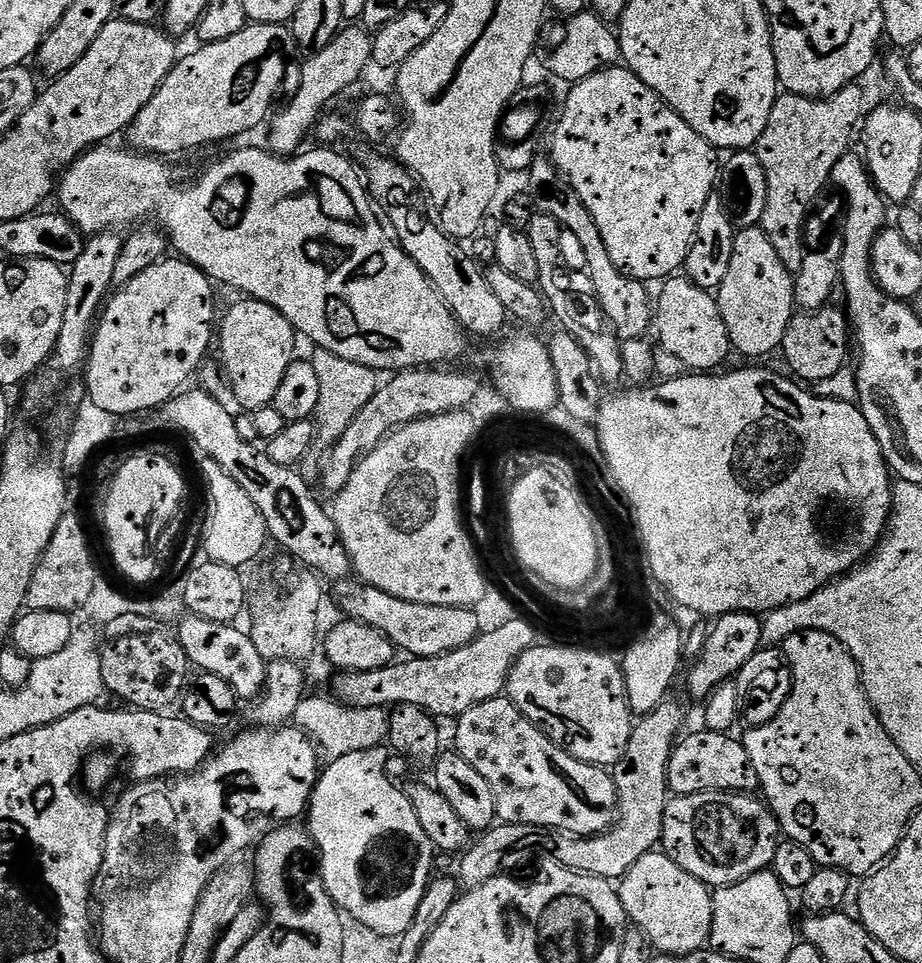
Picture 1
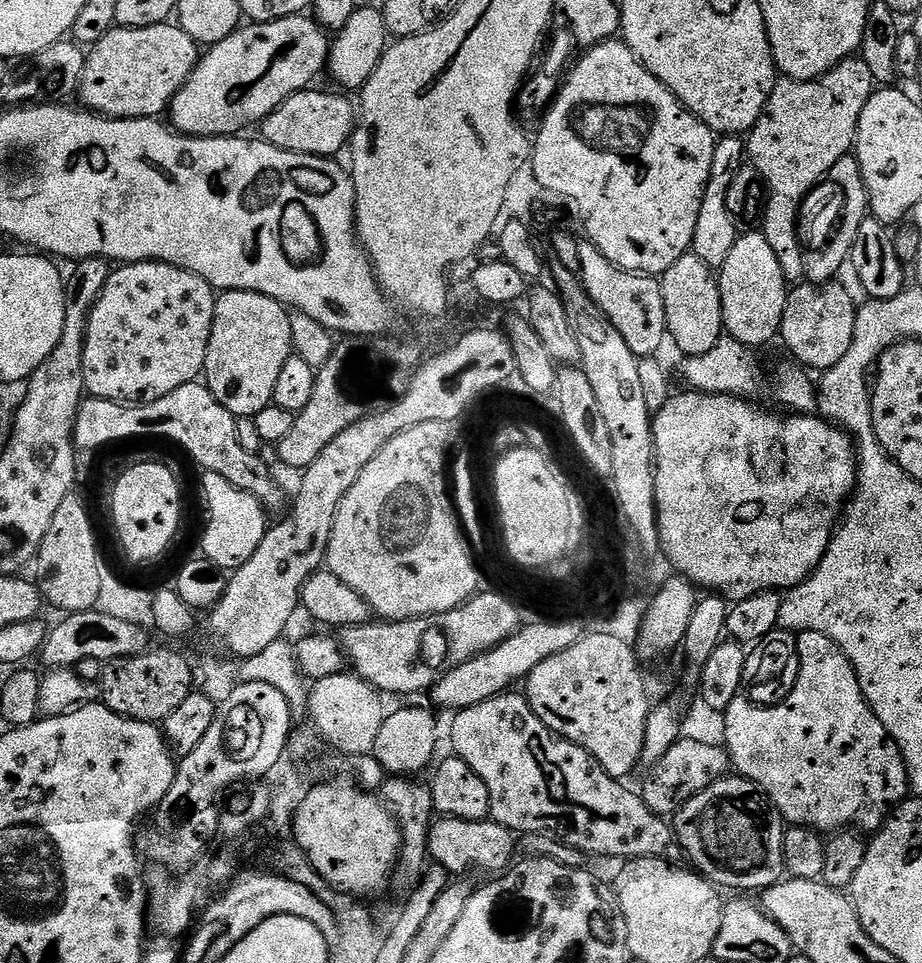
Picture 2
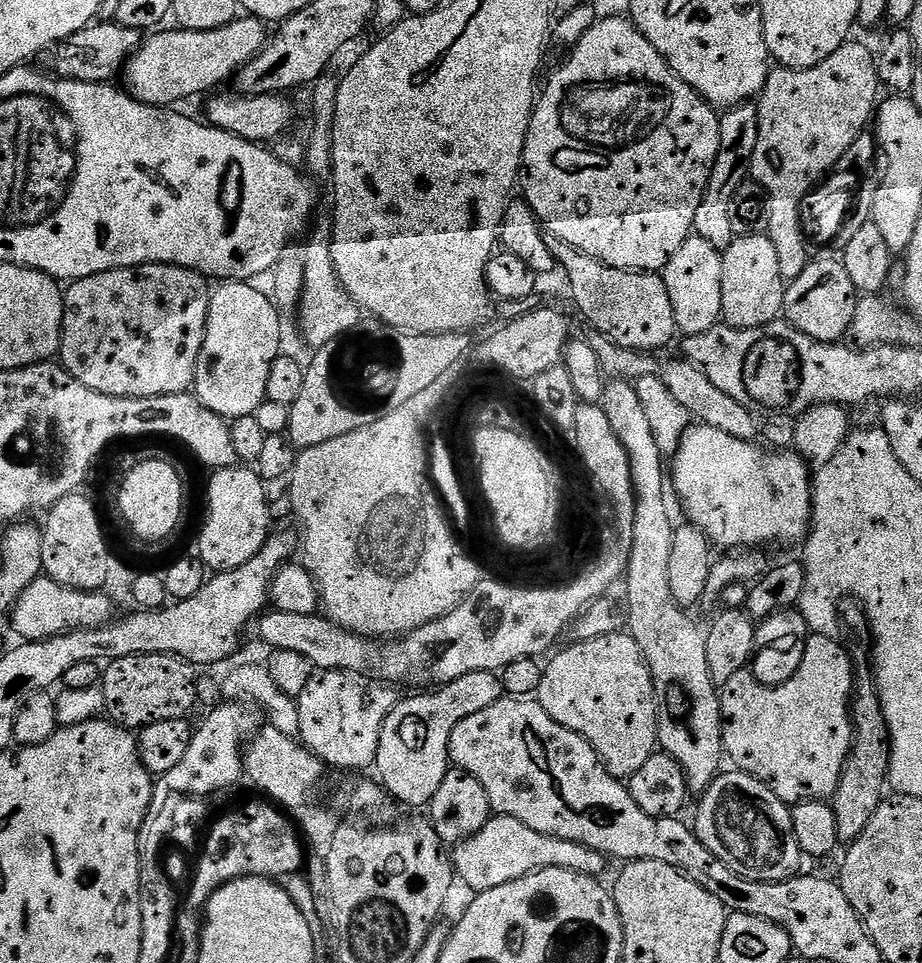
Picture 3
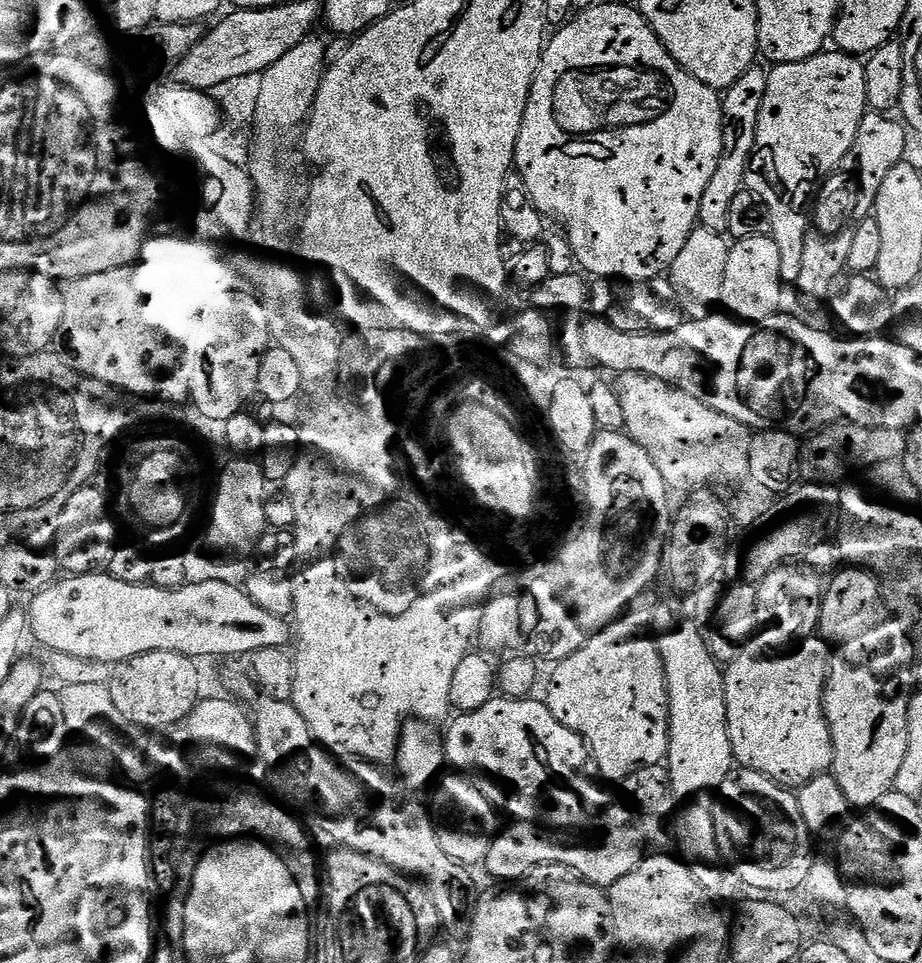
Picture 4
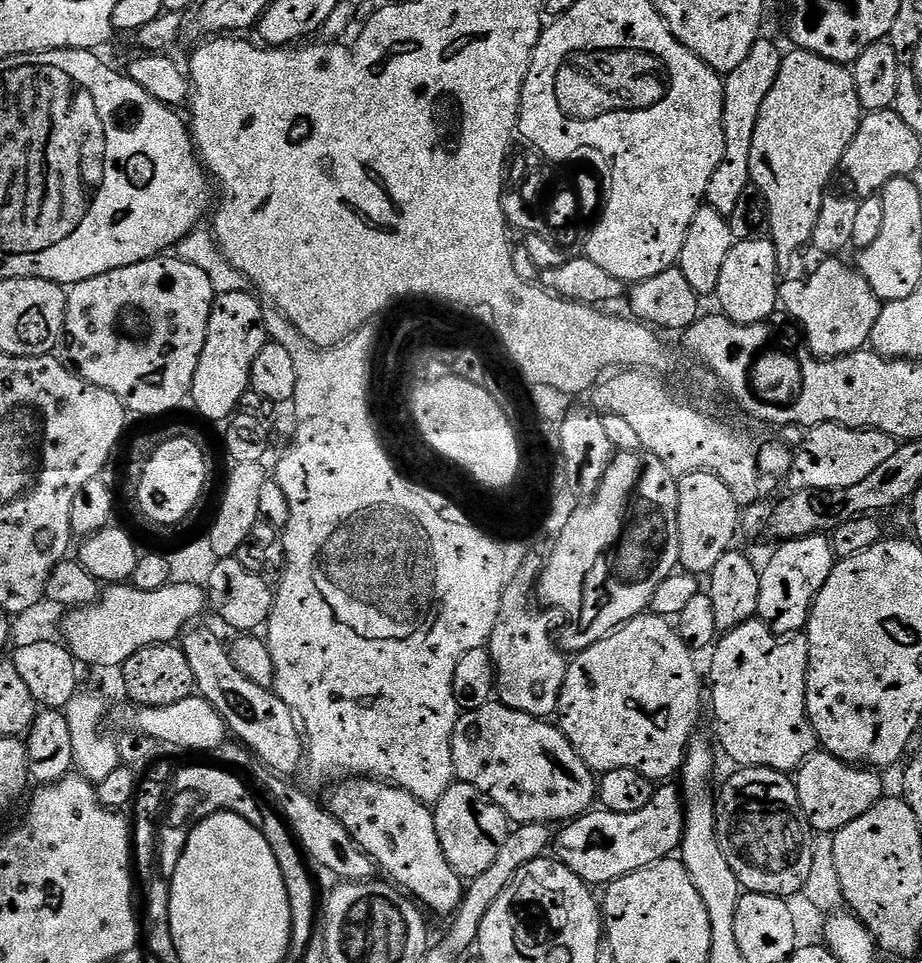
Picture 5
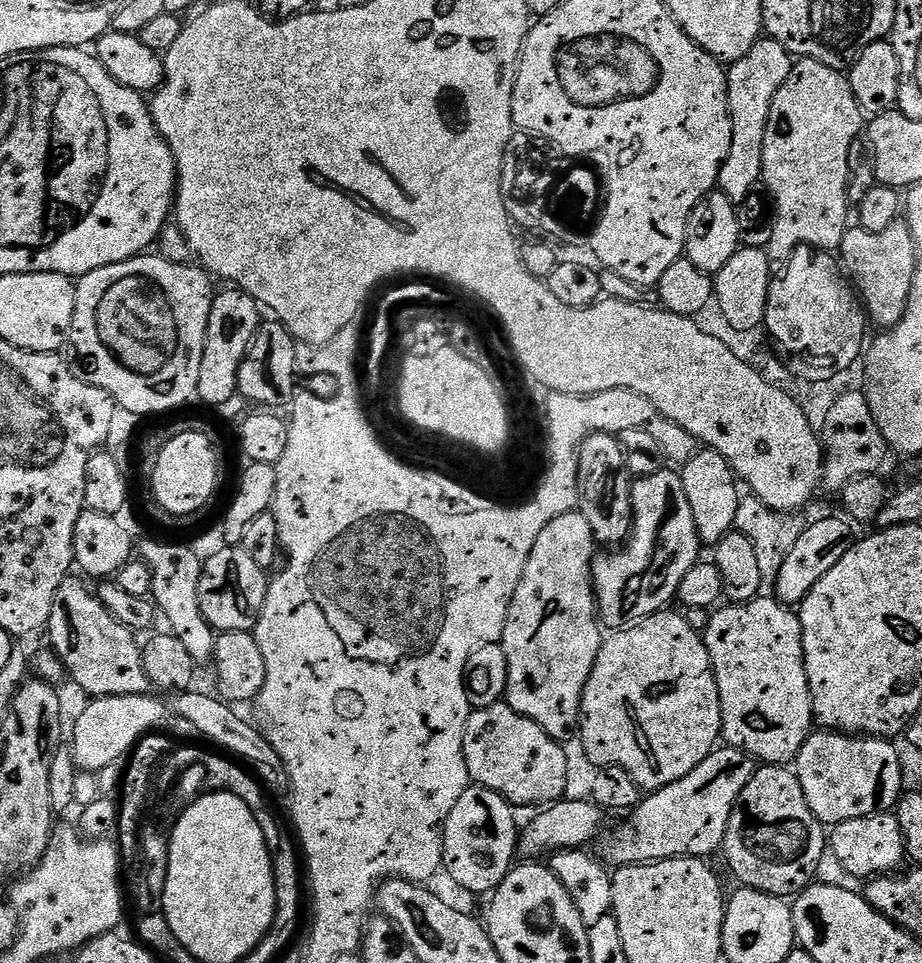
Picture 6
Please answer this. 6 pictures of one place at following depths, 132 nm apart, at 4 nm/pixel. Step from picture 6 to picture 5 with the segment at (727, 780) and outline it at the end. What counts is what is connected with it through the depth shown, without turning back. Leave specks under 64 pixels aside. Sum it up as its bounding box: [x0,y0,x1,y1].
[554,787,684,886]

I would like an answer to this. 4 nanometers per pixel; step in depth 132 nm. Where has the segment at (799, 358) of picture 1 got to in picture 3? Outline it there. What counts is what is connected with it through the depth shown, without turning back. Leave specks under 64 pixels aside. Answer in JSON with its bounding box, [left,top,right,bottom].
[783,258,860,343]

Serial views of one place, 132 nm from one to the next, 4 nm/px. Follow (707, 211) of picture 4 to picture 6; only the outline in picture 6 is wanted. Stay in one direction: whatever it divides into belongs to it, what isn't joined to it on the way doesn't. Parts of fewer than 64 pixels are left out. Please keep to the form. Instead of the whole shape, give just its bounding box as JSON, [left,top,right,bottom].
[718,38,794,206]

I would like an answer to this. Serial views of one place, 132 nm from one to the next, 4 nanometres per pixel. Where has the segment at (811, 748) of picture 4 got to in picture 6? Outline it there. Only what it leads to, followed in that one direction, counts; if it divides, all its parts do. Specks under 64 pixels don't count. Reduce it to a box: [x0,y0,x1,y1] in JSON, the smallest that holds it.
[703,594,814,766]

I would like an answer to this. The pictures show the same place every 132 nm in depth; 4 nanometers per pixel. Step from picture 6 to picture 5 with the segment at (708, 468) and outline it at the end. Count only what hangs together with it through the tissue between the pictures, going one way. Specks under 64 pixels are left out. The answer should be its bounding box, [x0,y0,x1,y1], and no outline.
[678,470,742,578]

